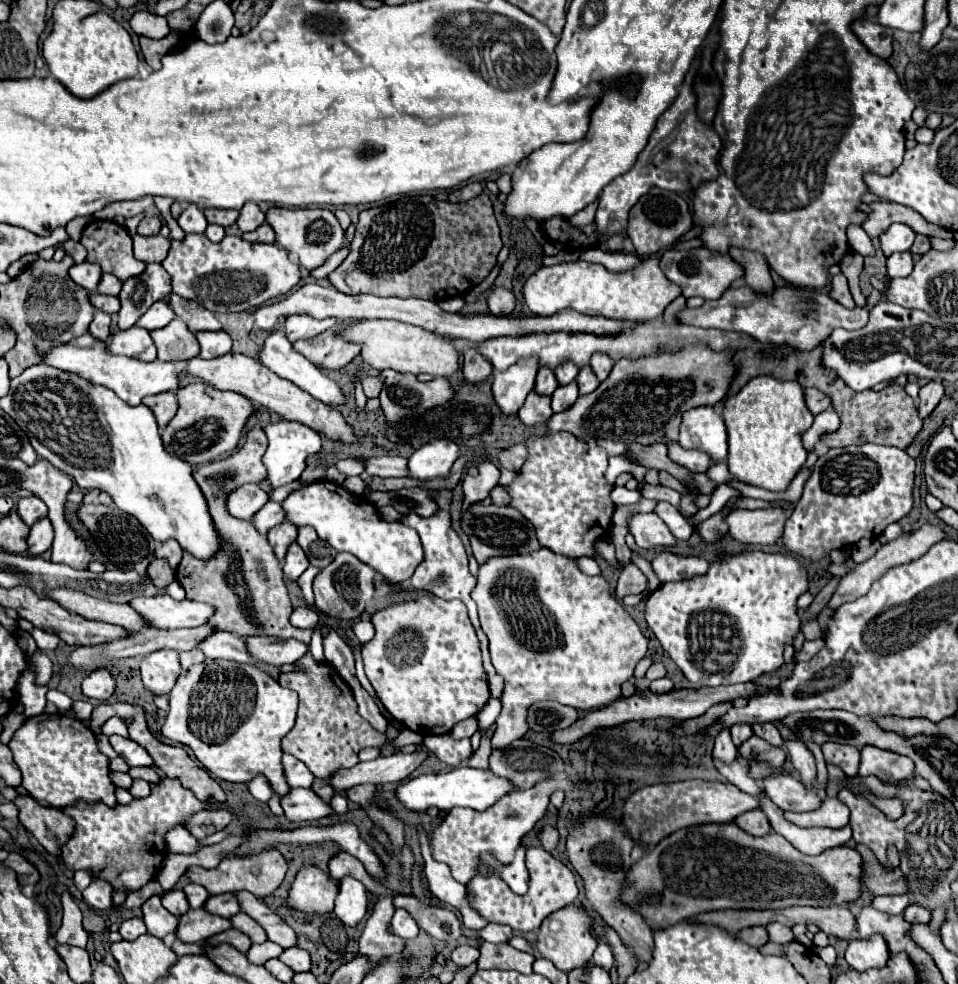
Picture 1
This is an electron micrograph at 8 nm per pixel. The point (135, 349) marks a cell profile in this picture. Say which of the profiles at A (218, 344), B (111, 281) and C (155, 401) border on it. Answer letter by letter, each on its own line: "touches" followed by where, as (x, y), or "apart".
A: apart
B: apart
C: apart

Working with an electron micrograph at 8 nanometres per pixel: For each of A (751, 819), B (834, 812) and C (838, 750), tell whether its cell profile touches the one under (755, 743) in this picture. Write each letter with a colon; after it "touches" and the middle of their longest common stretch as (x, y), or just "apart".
A: apart
B: apart
C: apart

